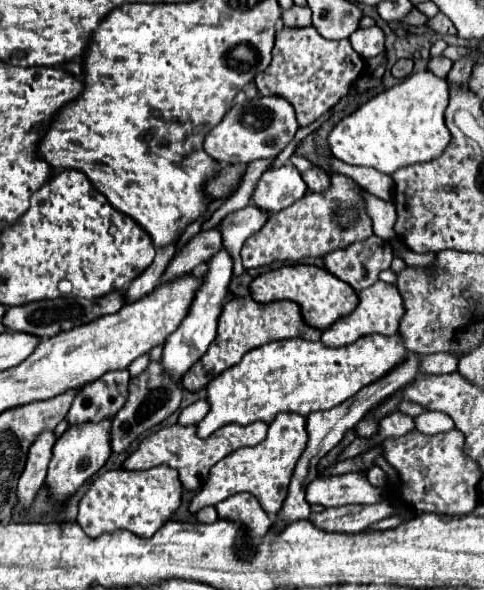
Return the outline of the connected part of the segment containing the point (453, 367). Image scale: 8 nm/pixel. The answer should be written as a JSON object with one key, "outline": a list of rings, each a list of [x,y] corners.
{"outline":[[[436,353],[421,358],[419,374],[447,374],[457,370],[459,358],[452,353]]]}

